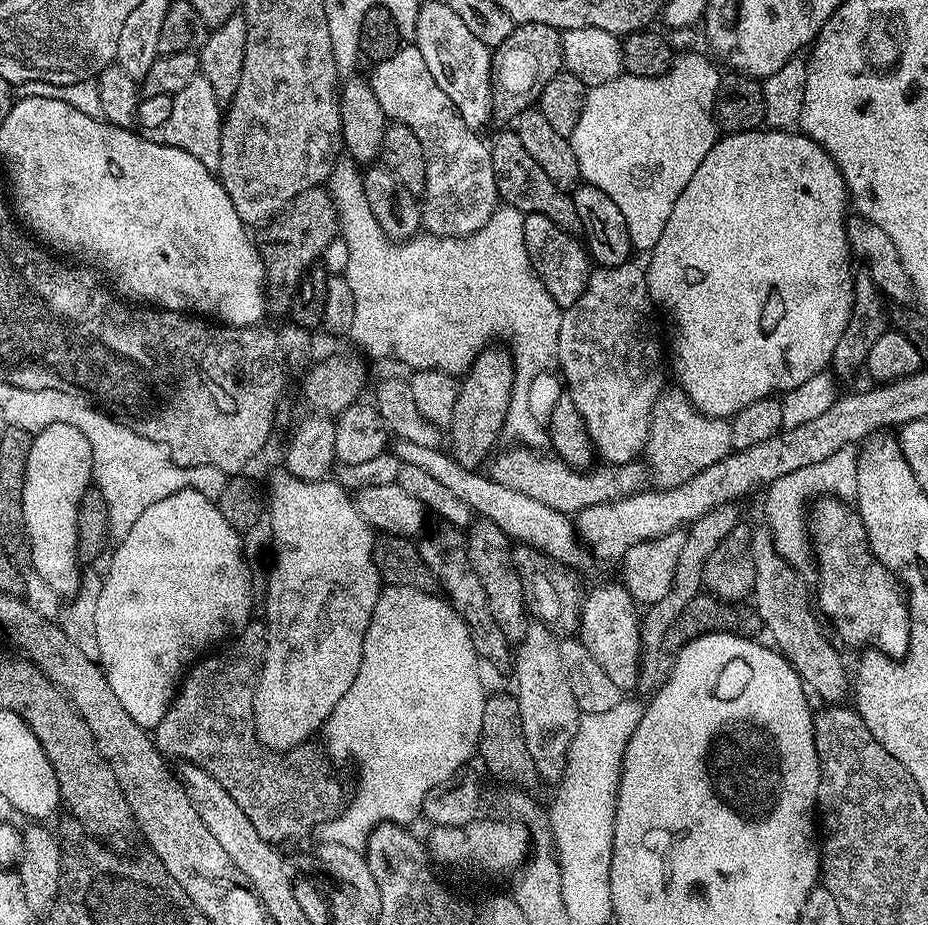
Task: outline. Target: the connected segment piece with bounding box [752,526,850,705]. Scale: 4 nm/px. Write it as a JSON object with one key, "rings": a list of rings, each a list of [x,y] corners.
{"rings":[[[760,526],[760,529],[752,532],[752,554],[756,557],[752,587],[754,607],[760,616],[761,625],[772,635],[771,643],[781,656],[792,663],[793,670],[800,675],[805,685],[824,699],[825,705],[839,705],[847,692],[849,695],[850,672],[844,669],[844,660],[839,652],[841,649],[828,641],[827,634],[816,621],[817,613],[810,599],[810,588],[804,585],[803,578],[796,573],[799,571],[786,558],[782,558],[782,554],[778,554],[772,533],[767,527]]]}

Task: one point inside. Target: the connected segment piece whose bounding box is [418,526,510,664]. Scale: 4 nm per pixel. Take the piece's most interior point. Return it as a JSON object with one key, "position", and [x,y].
{"position":[444,553]}

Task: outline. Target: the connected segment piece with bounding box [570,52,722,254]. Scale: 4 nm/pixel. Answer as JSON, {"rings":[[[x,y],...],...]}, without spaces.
{"rings":[[[688,52],[685,56],[677,55],[671,68],[659,76],[621,74],[610,82],[593,84],[587,89],[582,118],[578,118],[578,126],[574,126],[570,137],[574,158],[580,162],[581,177],[598,186],[602,194],[610,194],[614,206],[622,210],[637,253],[651,253],[658,238],[662,238],[666,218],[670,218],[678,194],[686,190],[686,182],[694,178],[694,170],[702,166],[702,158],[710,154],[718,139],[714,109],[722,72],[709,60],[700,52]]]}

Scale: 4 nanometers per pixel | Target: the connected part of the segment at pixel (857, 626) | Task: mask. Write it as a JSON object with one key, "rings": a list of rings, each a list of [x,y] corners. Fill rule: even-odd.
{"rings":[[[820,498],[811,505],[806,528],[810,533],[814,560],[816,556],[816,568],[820,571],[820,585],[814,588],[814,596],[819,611],[824,611],[829,622],[836,627],[841,640],[839,643],[863,649],[868,646],[863,644],[873,640],[876,643],[873,645],[887,656],[903,658],[908,652],[910,640],[908,604],[901,591],[894,588],[896,584],[891,573],[870,550],[866,526],[862,526],[859,512],[851,503]]]}

